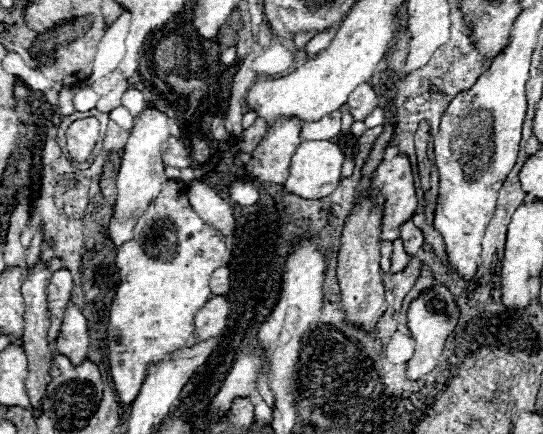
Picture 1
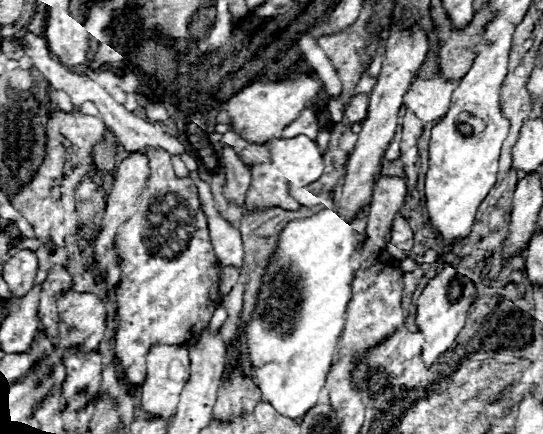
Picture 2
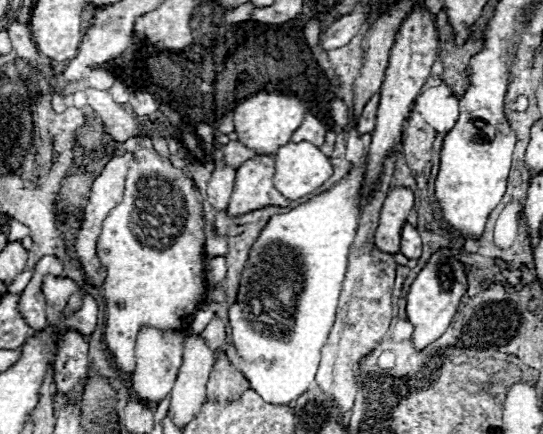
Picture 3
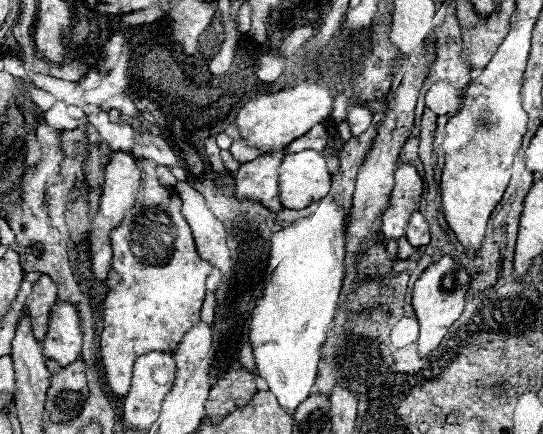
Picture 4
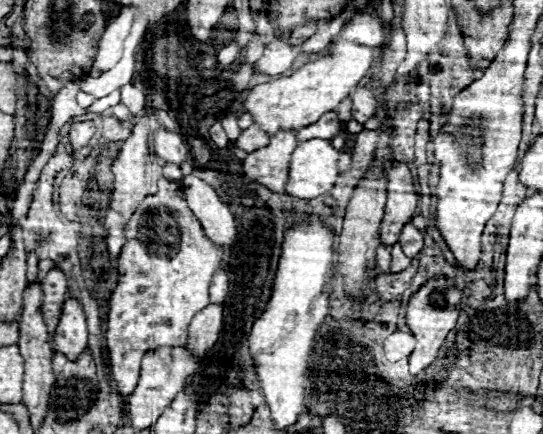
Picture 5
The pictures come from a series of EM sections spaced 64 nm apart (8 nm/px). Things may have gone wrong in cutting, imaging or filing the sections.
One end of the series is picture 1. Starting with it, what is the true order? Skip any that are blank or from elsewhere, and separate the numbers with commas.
1, 5, 4, 2, 3

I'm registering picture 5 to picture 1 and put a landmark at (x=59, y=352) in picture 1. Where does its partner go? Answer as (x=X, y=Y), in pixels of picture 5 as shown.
(x=59, y=352)

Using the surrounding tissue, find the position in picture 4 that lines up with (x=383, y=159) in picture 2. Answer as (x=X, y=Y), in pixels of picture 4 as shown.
(x=399, y=155)

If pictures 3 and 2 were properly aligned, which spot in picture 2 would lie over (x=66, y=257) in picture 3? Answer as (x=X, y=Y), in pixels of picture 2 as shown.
(x=76, y=263)

